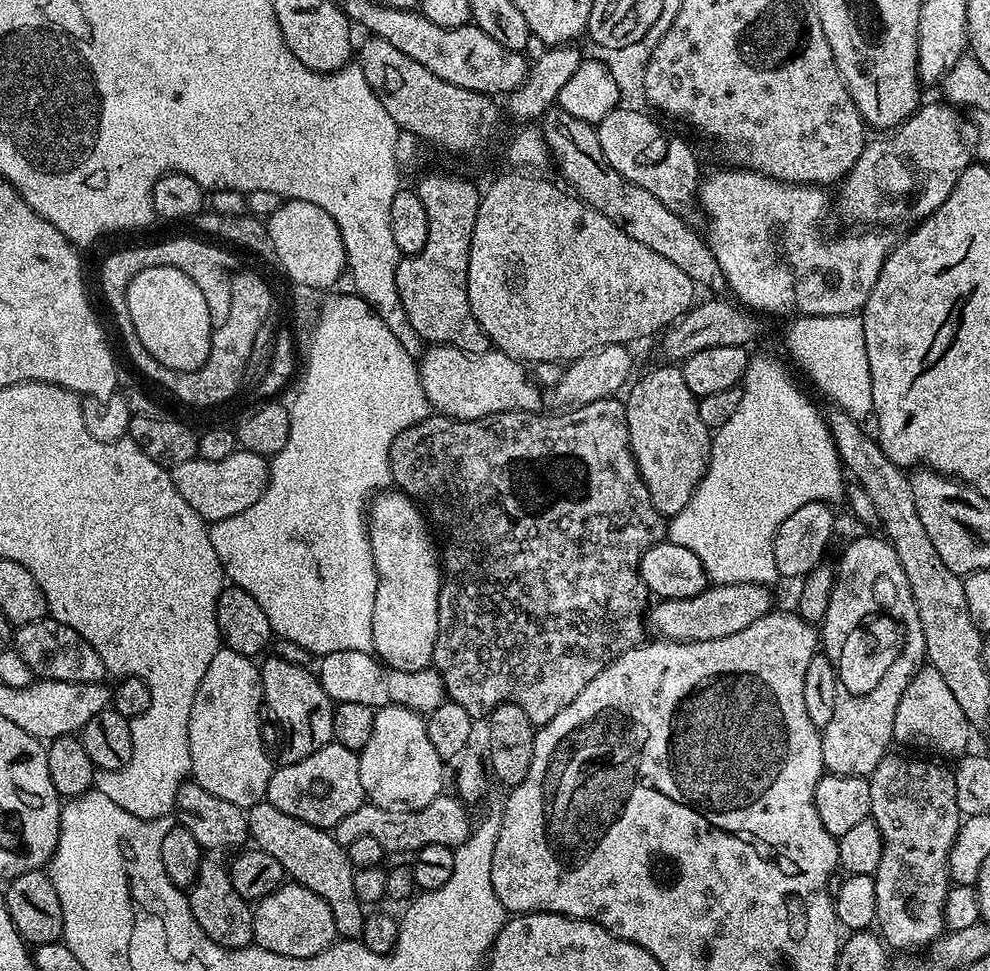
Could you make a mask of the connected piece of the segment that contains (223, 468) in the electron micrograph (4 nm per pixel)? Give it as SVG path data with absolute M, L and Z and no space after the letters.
M237 450L230 454L230 458L221 458L218 462L197 458L173 464L170 471L178 494L182 494L182 498L186 498L190 506L194 506L196 513L205 522L215 522L234 514L242 514L242 510L258 502L258 498L264 493L264 487L268 485L270 464L263 456Z

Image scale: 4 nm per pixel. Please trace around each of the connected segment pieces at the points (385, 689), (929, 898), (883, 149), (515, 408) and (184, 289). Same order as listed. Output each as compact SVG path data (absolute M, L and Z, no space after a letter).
M338 650L334 654L319 657L318 679L322 690L336 704L342 702L362 702L362 706L374 709L385 708L391 704L407 704L427 714L443 704L446 699L444 677L429 666L422 670L394 670L389 664L380 663L371 651Z
M889 754L867 777L870 786L870 818L882 834L884 849L878 862L875 889L878 893L876 924L879 935L889 949L908 954L913 950L927 949L944 935L944 903L950 887L948 859L962 823L958 798L954 798L954 771L928 760L911 760L908 756Z
M921 103L909 120L865 143L858 162L839 185L840 197L834 200L835 211L840 211L848 226L888 226L884 224L896 224L911 212L913 221L919 222L950 198L950 190L974 156L960 133L957 109L939 103Z
M433 344L425 347L418 367L422 390L429 405L439 415L450 416L454 420L484 420L499 412L536 414L541 411L541 386L521 361L510 358L504 352L489 350L469 356L452 346Z
M159 264L150 266L150 270L142 270L142 274L130 282L126 302L136 337L154 358L158 358L158 362L162 362L162 366L179 372L193 372L206 362L212 345L214 321L206 294L202 294L182 270L173 264Z

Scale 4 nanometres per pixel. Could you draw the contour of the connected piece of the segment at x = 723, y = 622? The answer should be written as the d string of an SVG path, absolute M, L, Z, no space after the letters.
M750 582L713 583L694 598L657 599L647 609L646 620L651 631L653 628L660 635L657 637L668 642L726 638L726 634L738 634L738 630L746 630L746 626L751 626L758 622L758 618L773 611L772 596L768 592L771 591L765 585Z

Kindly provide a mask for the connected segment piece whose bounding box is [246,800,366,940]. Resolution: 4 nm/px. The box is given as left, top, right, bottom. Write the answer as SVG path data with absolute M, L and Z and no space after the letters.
M267 800L256 803L246 812L249 839L260 848L278 859L285 873L304 888L313 890L330 906L334 915L337 937L359 940L366 915L363 904L354 894L353 874L355 868L349 860L347 849L337 842L335 835L327 829L310 826L290 814L283 814Z

